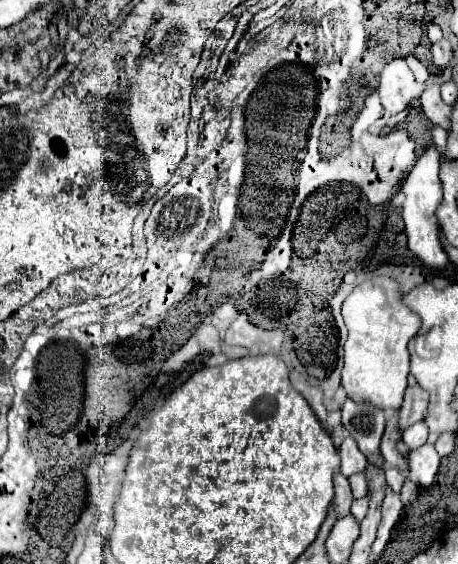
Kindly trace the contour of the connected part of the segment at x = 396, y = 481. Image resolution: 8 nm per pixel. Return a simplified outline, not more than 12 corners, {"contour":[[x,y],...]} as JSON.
{"contour":[[395,468],[387,470],[387,486],[399,492],[405,474]]}

